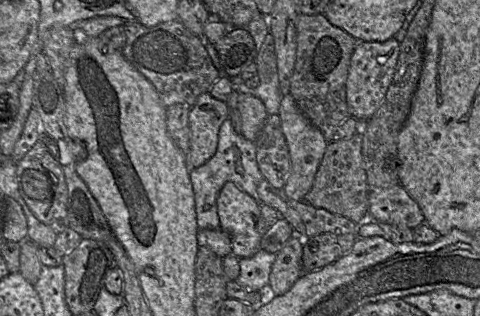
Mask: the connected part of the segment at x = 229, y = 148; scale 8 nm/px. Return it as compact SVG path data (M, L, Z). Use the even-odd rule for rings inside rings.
M229 118L220 127L217 150L213 157L197 168L190 168L189 177L194 192L196 221L199 229L220 228L216 201L226 182L235 183L253 199L260 202L257 187L264 177L256 160L256 143L236 133Z

